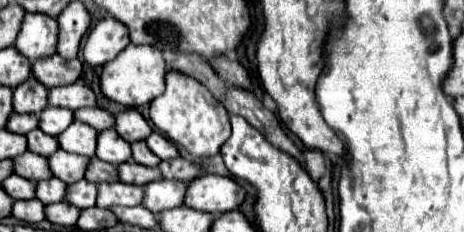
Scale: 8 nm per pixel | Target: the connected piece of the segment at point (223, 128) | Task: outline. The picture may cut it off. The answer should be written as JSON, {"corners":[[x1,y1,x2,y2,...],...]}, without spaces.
{"corners":[[174,70,166,72,164,94,154,98,150,104,150,120,162,134,174,140,174,144,186,148,192,156,198,158,218,154,220,146,230,136,230,122,226,108,222,108,222,104,216,102,216,98,206,90,204,84]]}

